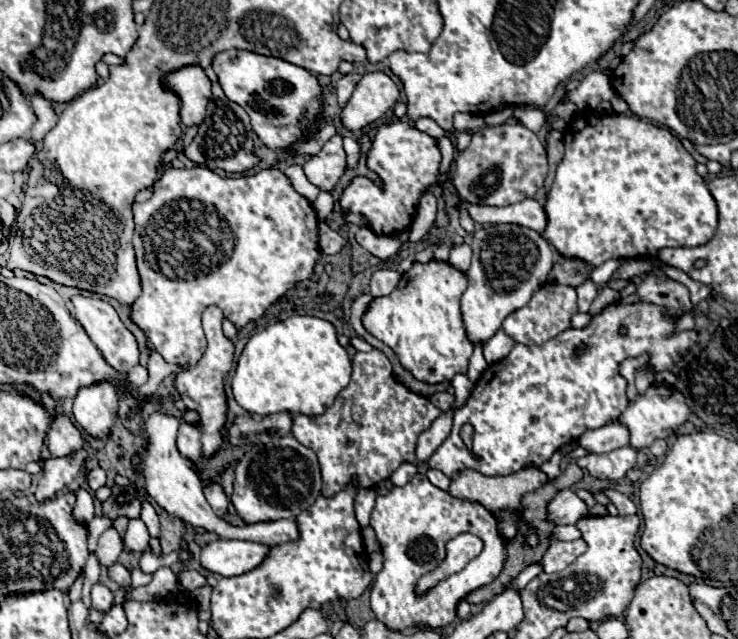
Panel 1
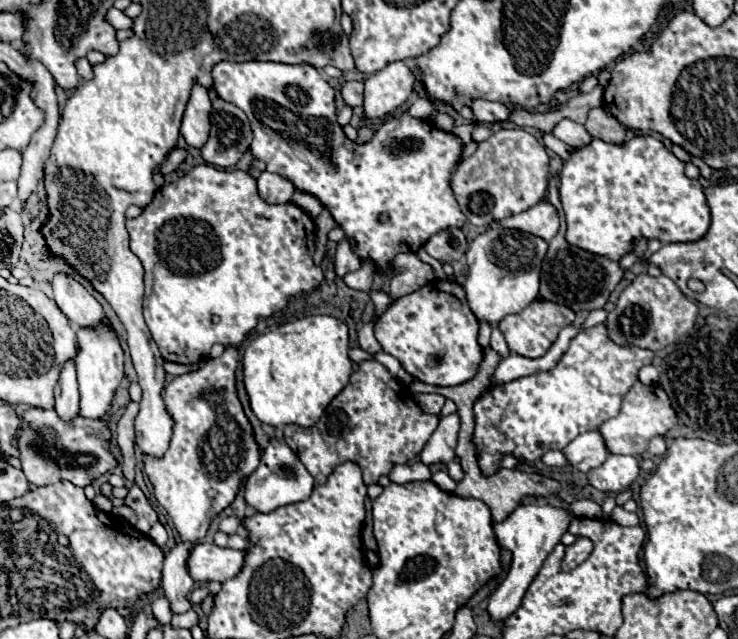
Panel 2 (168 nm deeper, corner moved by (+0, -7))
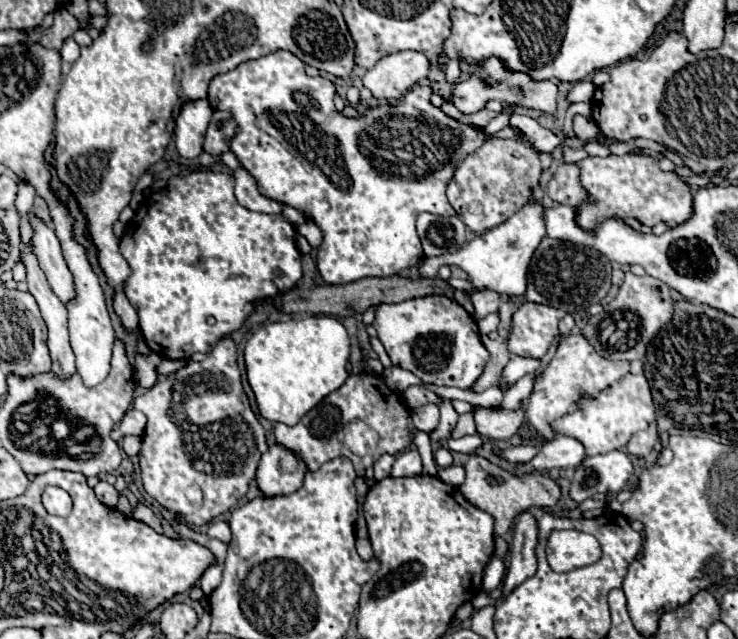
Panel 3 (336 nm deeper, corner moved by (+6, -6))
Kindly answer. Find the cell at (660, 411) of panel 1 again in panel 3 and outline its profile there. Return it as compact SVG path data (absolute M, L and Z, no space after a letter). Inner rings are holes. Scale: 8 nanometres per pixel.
M628 373L620 381L602 389L596 397L582 395L576 401L576 411L552 421L552 429L558 435L568 435L578 439L584 445L586 457L592 457L614 449L624 449L634 431L642 431L654 421L656 417L654 417L654 403L648 379L644 375Z

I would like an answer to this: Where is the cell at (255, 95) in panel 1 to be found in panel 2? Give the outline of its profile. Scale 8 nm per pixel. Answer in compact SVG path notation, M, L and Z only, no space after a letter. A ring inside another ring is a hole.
M218 62L214 68L212 68L212 78L214 78L214 88L218 92L218 96L226 102L232 102L236 104L240 110L244 110L244 114L248 116L250 120L250 128L254 132L254 140L252 140L252 146L250 146L250 152L258 158L258 160L266 160L266 170L268 172L274 172L274 174L280 174L280 176L286 176L294 182L294 186L298 190L304 190L304 192L310 192L314 194L328 210L330 214L334 216L334 220L340 224L340 228L346 232L346 238L338 244L338 250L336 250L336 274L338 276L344 276L346 272L350 270L356 270L358 264L360 264L360 258L370 258L374 260L378 272L384 272L384 268L388 266L388 262L392 260L394 254L398 252L416 252L420 246L424 246L426 240L430 240L436 232L440 230L446 230L446 228L462 228L462 224L466 222L466 216L460 212L460 206L450 190L450 174L458 162L458 156L460 156L460 150L462 150L462 142L458 136L454 134L448 134L448 132L442 132L438 130L434 124L428 124L426 120L418 120L418 118L412 118L408 112L402 112L400 116L396 118L388 118L374 134L374 138L368 142L368 144L354 144L350 140L346 140L344 136L344 130L338 126L336 122L336 102L334 102L334 90L320 78L318 70L312 68L310 64L298 64L298 66L290 66L290 64L276 64L276 62ZM348 238L354 238L356 240L356 248L352 248L348 244Z

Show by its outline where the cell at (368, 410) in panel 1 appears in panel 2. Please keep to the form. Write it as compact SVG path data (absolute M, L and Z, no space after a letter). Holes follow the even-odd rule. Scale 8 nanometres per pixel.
M364 360L350 374L348 386L330 402L324 416L310 428L288 424L284 440L314 476L318 486L326 484L334 468L344 462L358 464L366 484L378 484L378 478L390 474L396 464L408 464L420 456L438 420L440 416L424 412L410 390L380 362Z

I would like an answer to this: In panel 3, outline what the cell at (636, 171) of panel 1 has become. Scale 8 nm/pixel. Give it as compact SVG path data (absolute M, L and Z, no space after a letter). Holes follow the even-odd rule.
M628 153L624 157L610 155L610 157L588 157L578 161L582 167L582 185L590 191L594 205L582 205L578 209L578 225L586 231L594 231L602 219L620 217L628 219L634 217L642 225L654 227L656 223L664 221L670 227L684 223L692 215L692 193L686 183L678 179L676 173L664 173L658 167L658 161L646 155Z

